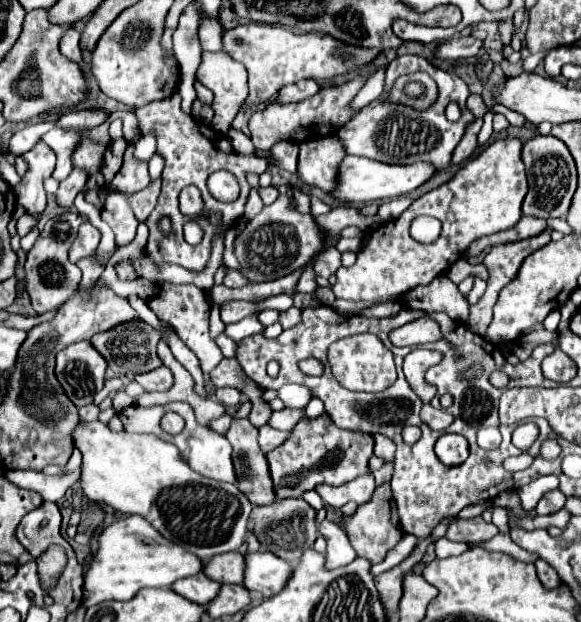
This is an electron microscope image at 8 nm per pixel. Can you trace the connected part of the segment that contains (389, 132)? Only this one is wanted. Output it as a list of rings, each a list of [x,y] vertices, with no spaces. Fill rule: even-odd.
[[[398,56],[388,64],[386,70],[386,90],[382,94],[382,98],[388,94],[388,88],[392,86],[394,78],[398,78],[400,74],[408,74],[408,72],[416,72],[416,70],[424,70],[428,72],[436,84],[438,84],[438,102],[424,112],[412,110],[408,106],[398,106],[398,104],[388,104],[388,102],[380,102],[374,100],[372,104],[368,104],[364,110],[360,110],[358,116],[354,116],[344,128],[340,128],[336,134],[342,138],[346,152],[348,154],[356,154],[356,156],[366,156],[378,162],[386,162],[386,164],[414,164],[416,160],[426,160],[432,162],[438,170],[446,168],[452,160],[452,152],[458,146],[458,142],[464,136],[466,124],[474,120],[474,114],[466,108],[466,98],[470,96],[468,86],[454,74],[448,74],[444,70],[440,70],[438,66],[434,66],[428,58],[424,56]],[[450,100],[456,100],[462,108],[462,118],[460,122],[448,122],[444,116],[446,104]]]

